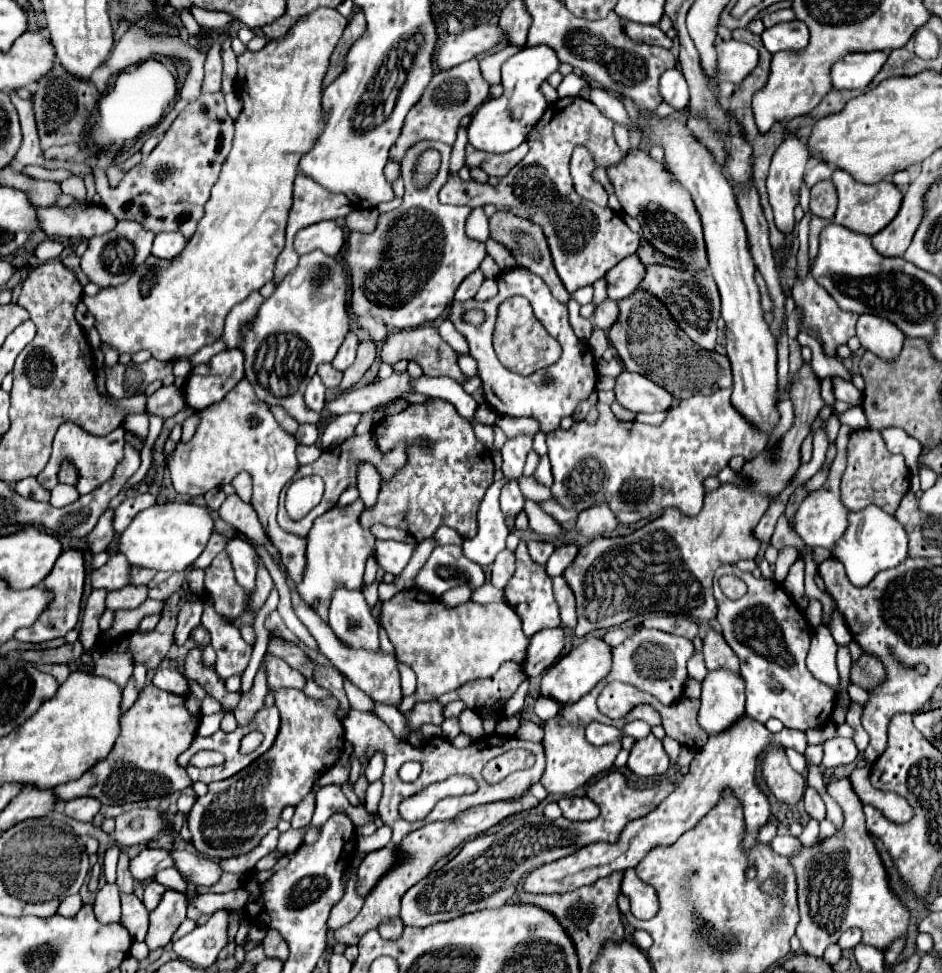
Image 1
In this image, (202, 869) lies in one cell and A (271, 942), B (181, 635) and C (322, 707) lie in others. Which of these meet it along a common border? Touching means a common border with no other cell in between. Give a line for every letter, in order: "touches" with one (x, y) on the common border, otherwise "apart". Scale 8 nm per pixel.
A: apart
B: apart
C: touches (204, 855)

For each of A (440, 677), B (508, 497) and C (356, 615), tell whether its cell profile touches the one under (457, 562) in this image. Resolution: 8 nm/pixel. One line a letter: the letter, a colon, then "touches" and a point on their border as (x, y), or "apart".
A: touches (426, 592)
B: apart
C: apart

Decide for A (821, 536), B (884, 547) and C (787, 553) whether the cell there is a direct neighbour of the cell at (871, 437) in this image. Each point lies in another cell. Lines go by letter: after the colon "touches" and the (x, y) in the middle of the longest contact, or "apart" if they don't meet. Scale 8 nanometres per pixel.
A: touches (843, 473)
B: touches (874, 505)
C: apart

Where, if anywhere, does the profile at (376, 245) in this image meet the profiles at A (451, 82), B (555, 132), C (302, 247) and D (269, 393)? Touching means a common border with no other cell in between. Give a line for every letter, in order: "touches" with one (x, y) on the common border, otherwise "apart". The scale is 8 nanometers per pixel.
A: touches (437, 140)
B: touches (449, 203)
C: touches (344, 246)
D: touches (350, 288)

